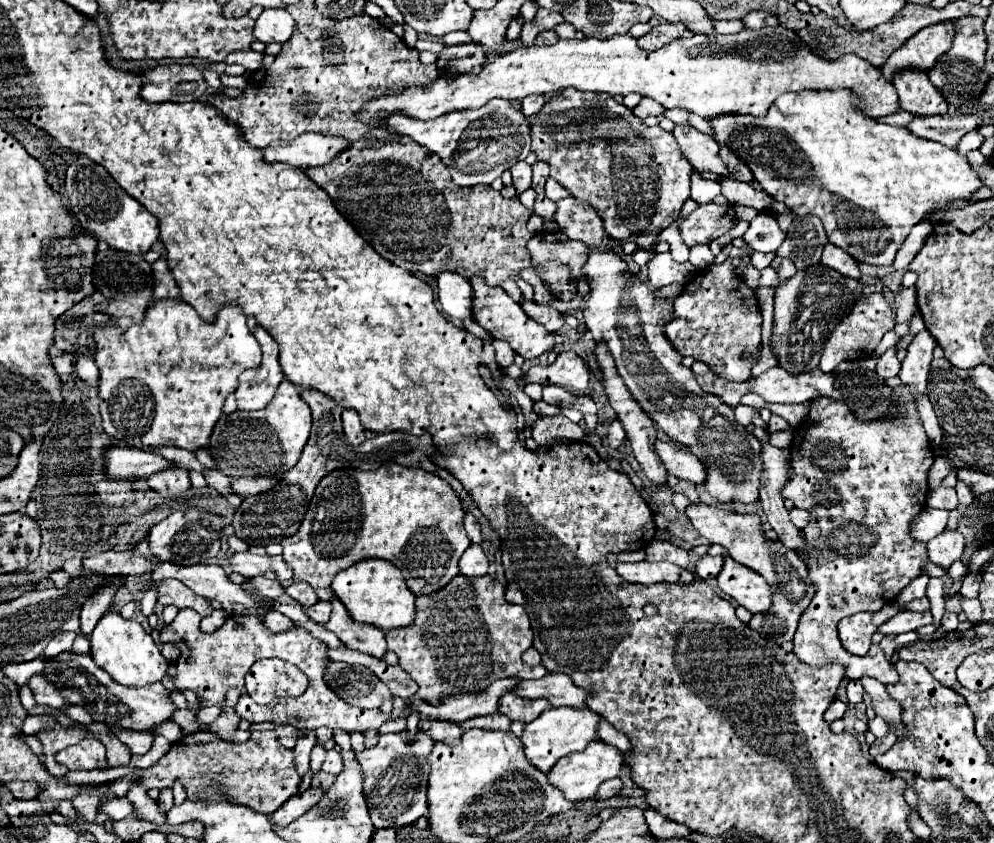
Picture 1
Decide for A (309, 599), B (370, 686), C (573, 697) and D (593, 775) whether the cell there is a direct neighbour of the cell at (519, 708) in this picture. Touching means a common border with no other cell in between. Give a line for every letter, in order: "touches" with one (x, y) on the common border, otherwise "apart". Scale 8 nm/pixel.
A: apart
B: apart
C: touches (533, 699)
D: apart

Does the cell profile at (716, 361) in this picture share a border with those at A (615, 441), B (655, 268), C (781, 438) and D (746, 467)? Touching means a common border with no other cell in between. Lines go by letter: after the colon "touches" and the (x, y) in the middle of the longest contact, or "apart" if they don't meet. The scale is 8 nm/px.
A: apart
B: touches (690, 280)
C: apart
D: touches (667, 336)

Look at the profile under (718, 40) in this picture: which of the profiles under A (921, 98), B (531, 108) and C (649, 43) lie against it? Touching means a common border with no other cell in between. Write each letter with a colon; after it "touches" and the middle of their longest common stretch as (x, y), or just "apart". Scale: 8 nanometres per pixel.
A: touches (896, 94)
B: touches (531, 94)
C: touches (663, 46)

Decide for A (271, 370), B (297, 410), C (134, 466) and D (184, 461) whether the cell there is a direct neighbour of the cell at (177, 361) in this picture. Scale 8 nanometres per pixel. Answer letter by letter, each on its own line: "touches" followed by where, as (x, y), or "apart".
A: touches (251, 368)
B: touches (213, 430)
C: touches (140, 449)
D: touches (172, 446)

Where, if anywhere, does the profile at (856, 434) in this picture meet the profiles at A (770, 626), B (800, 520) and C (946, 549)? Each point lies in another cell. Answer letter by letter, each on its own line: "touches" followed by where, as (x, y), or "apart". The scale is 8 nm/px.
A: touches (811, 598)
B: touches (807, 511)
C: touches (926, 552)

